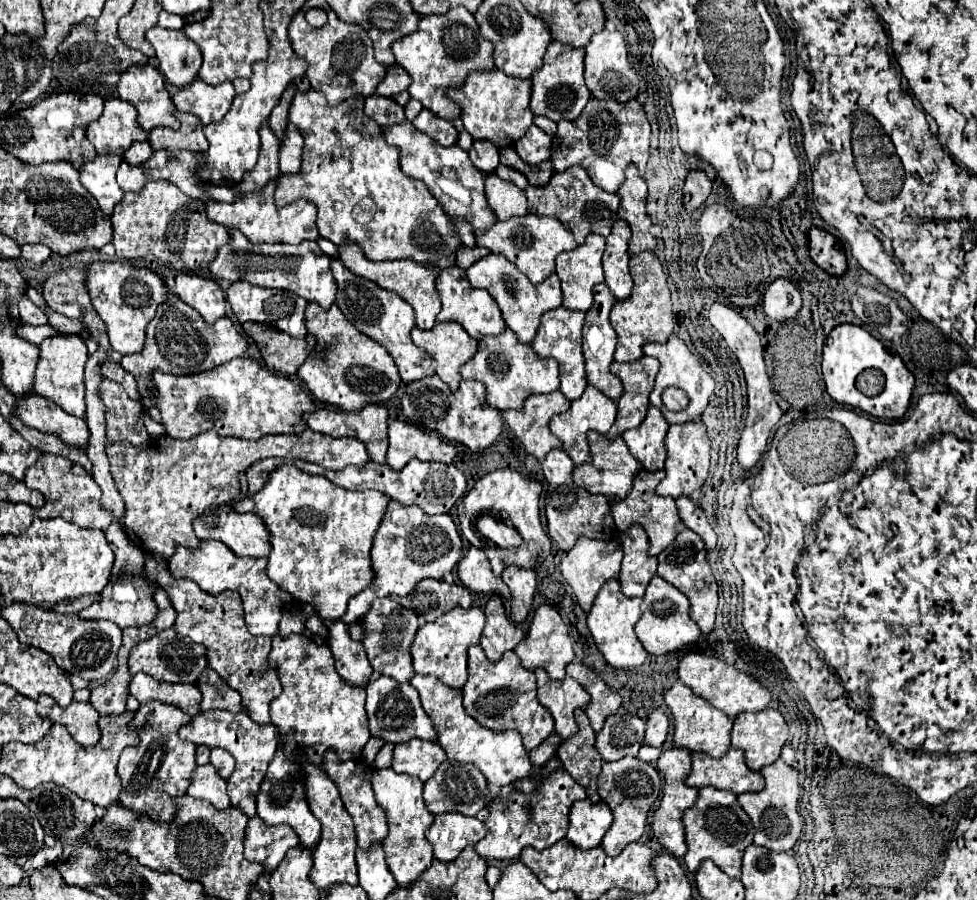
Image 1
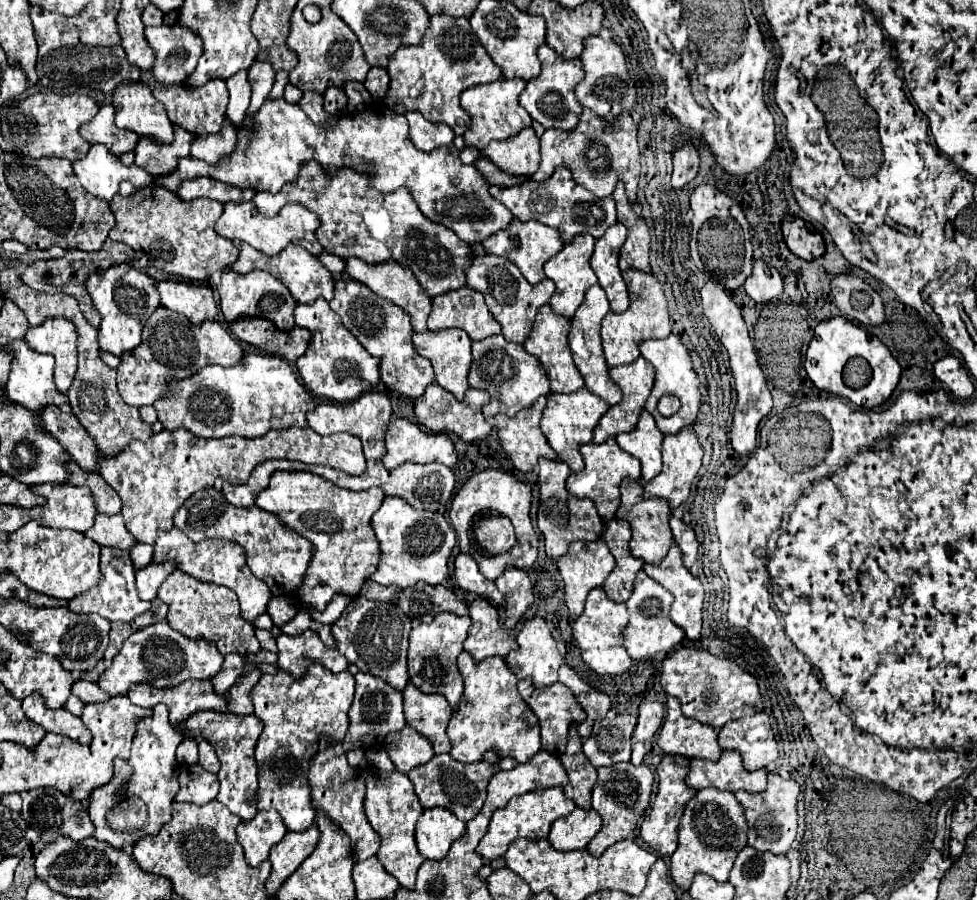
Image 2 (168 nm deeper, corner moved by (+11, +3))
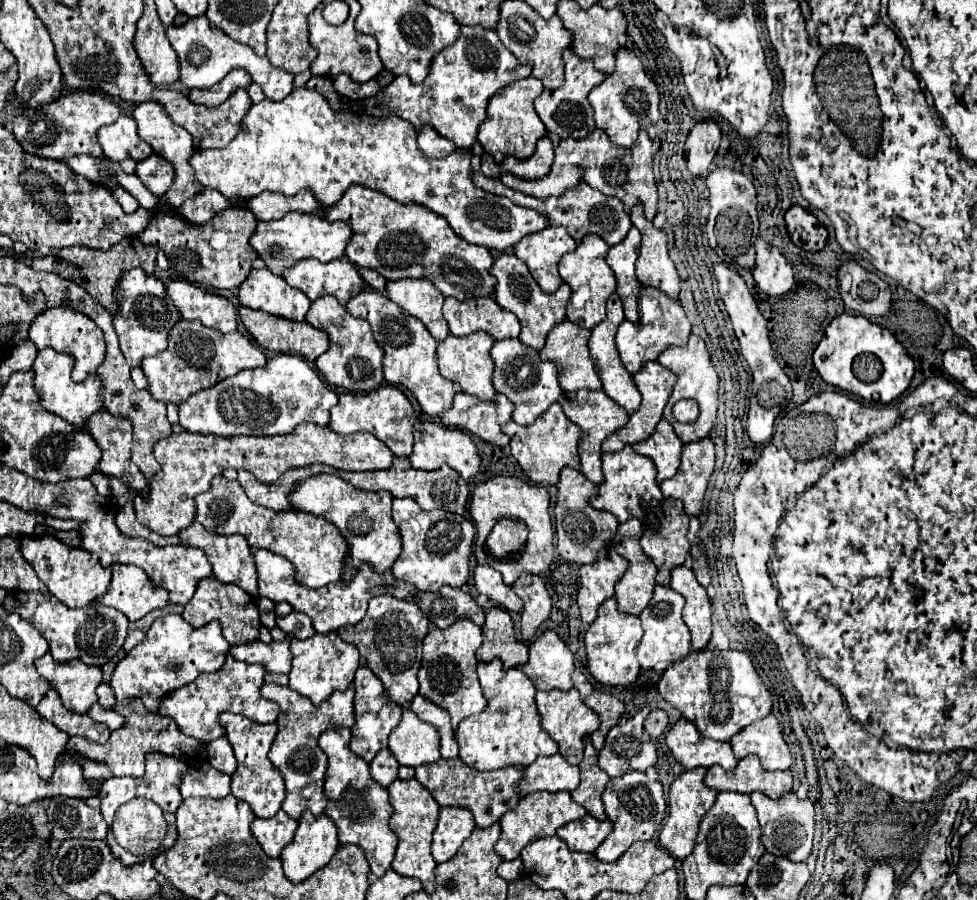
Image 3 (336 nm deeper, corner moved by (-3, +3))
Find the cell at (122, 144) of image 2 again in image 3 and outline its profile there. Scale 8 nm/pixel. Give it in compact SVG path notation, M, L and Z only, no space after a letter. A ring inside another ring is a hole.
M120 116L114 124L102 126L98 130L98 142L104 150L104 156L114 162L122 162L124 158L140 162L152 154L150 144L140 140L136 134L136 122L130 116Z

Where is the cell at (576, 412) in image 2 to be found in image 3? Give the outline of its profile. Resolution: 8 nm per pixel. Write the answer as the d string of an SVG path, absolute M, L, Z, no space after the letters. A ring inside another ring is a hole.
M578 390L578 392L564 392L558 402L564 408L564 414L568 414L568 418L578 424L582 428L582 438L578 444L578 454L580 454L580 462L582 462L582 474L594 482L600 484L604 482L604 474L602 474L602 452L600 452L600 444L604 438L612 436L614 432L618 432L626 422L628 422L628 412L624 408L620 408L612 398L608 398L604 394L604 390Z

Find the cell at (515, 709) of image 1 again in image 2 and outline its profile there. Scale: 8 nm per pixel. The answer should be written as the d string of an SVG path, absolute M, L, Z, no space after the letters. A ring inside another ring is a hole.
M466 650L458 656L458 668L464 678L464 694L458 710L448 724L448 738L452 742L450 756L458 762L480 762L482 754L496 748L502 756L518 762L528 762L540 750L538 718L518 694L518 678L508 668L504 658L488 658L476 662Z

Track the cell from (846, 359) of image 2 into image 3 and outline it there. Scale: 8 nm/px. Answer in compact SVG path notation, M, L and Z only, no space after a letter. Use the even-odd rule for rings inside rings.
M860 314L836 316L826 326L824 338L816 346L812 358L824 382L878 404L888 404L904 394L914 376L914 360L892 336L892 332Z

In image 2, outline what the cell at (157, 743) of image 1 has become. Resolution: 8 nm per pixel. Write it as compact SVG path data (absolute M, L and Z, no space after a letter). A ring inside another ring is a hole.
M162 704L152 708L152 716L138 720L132 744L132 756L128 760L116 758L112 780L106 786L94 790L94 794L90 796L88 812L96 826L94 836L98 840L110 842L114 848L122 848L122 844L134 844L140 838L140 834L118 834L118 830L110 830L110 826L106 826L108 810L118 806L118 802L126 800L126 796L138 796L148 806L148 824L146 830L142 830L144 834L158 834L158 830L172 818L172 802L180 788L178 786L180 766L176 760L176 748L182 740L184 736L168 722L168 710Z

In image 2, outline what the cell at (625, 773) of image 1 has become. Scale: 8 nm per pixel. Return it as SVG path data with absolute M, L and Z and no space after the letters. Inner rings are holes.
M618 762L610 768L598 768L598 782L592 792L592 808L602 816L602 830L590 840L586 850L592 856L600 856L608 846L618 840L624 840L632 834L640 816L650 804L654 774L648 766L634 766L632 762Z

